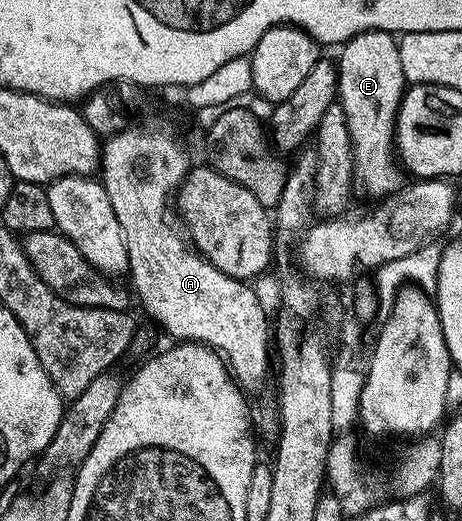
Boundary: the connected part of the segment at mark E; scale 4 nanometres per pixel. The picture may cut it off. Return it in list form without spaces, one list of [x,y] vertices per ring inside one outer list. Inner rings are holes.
[[[368,30],[356,34],[340,47],[341,59],[336,59],[337,96],[347,112],[347,128],[353,145],[355,182],[380,200],[397,193],[403,185],[402,167],[395,157],[397,113],[407,89],[403,63],[399,61],[398,39],[387,30]]]

